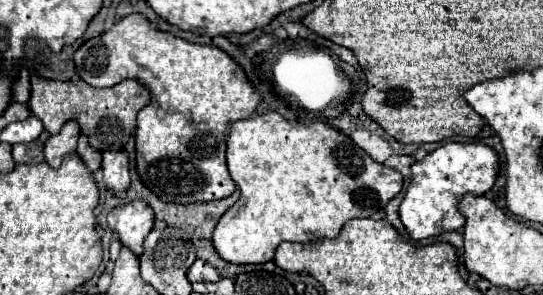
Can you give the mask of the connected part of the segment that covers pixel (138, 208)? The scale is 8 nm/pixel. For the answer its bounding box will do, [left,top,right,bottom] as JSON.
[108,201,154,257]

